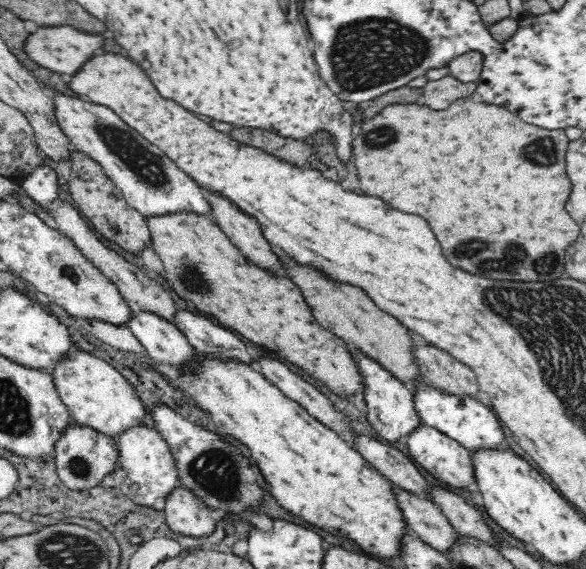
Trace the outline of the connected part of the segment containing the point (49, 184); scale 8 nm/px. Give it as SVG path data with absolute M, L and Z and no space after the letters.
M38 164L29 176L24 177L20 186L40 207L46 207L58 199L56 172L47 164Z

